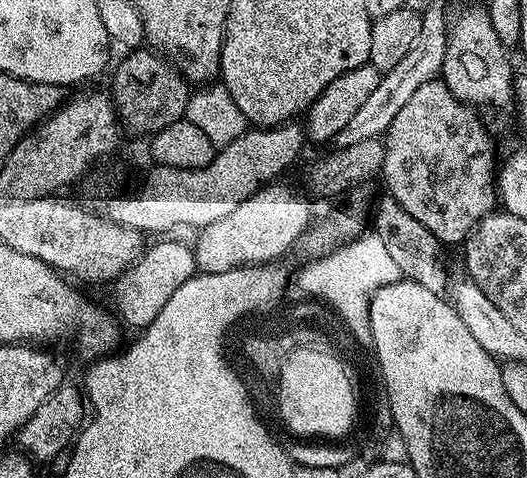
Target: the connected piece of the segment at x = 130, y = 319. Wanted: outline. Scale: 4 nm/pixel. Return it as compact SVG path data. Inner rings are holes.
M161 241L151 244L144 250L144 255L128 268L118 280L119 311L124 321L131 327L142 329L152 323L165 307L172 294L185 281L196 274L195 252L181 241Z

